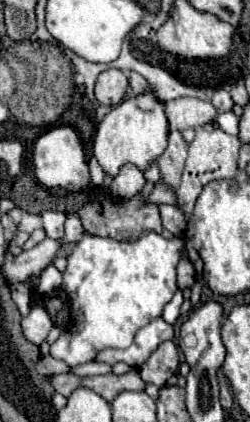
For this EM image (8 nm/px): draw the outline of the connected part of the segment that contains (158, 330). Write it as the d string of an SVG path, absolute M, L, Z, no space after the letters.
M161 317L157 321L151 321L149 325L141 327L135 335L135 341L129 349L103 349L99 351L97 359L109 365L115 365L117 361L123 361L131 365L133 369L139 369L145 359L163 343L173 339L173 327L165 323Z

